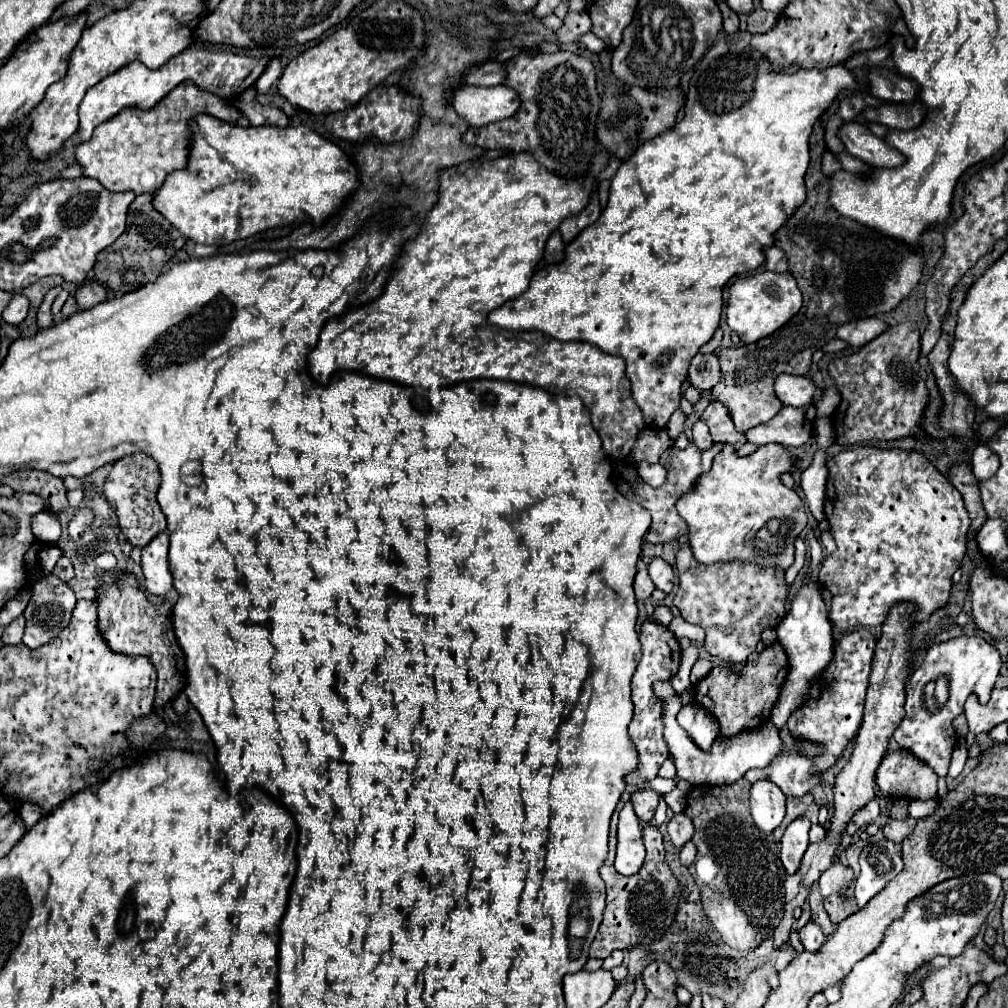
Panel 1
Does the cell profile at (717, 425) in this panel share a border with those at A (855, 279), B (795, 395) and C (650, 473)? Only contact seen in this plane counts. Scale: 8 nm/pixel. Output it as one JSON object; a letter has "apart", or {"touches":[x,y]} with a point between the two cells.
{"A":{"touches":[728,414]},"B":"apart","C":"apart"}

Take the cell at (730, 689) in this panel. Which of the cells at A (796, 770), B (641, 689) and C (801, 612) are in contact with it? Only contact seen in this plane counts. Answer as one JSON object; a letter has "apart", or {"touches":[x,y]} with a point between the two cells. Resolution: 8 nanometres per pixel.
{"A":"apart","B":"apart","C":{"touches":[785,678]}}

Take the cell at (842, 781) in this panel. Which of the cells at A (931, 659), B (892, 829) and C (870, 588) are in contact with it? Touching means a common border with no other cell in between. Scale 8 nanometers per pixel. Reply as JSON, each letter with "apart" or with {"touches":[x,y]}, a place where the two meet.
{"A":{"touches":[904,705]},"B":"apart","C":{"touches":[908,615]}}

